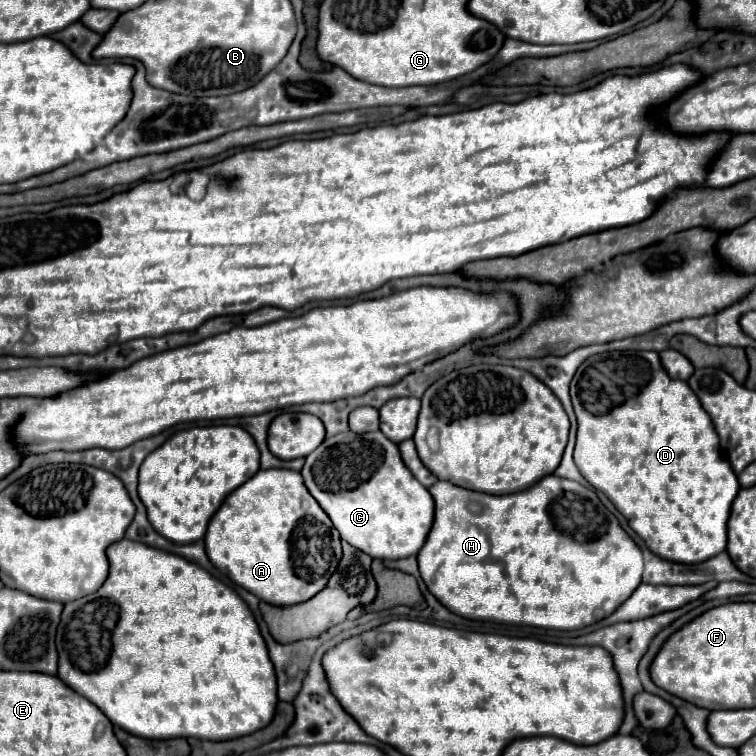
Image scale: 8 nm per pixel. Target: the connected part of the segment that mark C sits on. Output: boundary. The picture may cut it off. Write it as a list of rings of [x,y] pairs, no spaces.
[[[352,431],[328,437],[306,457],[304,485],[340,531],[342,541],[374,559],[406,559],[418,555],[432,521],[434,499],[426,487],[408,473],[398,445],[382,431],[356,435]]]

